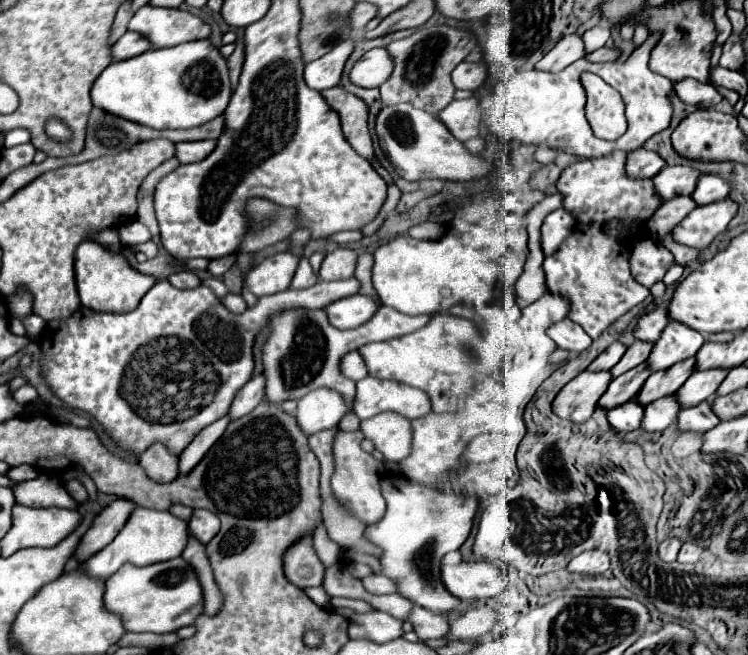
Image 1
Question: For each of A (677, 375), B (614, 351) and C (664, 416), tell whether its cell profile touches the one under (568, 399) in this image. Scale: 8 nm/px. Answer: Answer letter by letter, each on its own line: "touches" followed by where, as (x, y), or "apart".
A: apart
B: touches (597, 370)
C: apart

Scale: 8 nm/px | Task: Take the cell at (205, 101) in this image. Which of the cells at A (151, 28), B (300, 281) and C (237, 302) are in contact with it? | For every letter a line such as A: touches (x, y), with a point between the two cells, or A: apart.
A: touches (180, 43)
B: apart
C: apart

